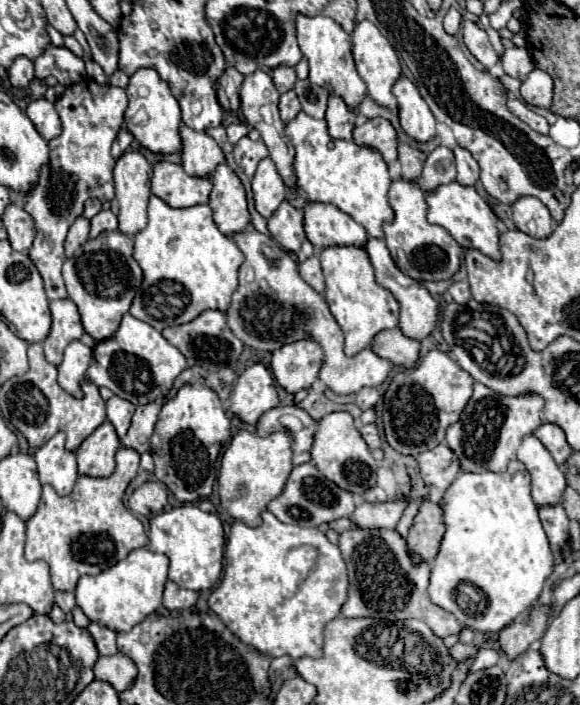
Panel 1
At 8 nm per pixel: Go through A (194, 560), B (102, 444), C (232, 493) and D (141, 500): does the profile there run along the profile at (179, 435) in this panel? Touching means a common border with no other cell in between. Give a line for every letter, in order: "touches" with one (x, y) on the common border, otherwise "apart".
A: touches (188, 503)
B: apart
C: touches (216, 481)
D: touches (162, 483)

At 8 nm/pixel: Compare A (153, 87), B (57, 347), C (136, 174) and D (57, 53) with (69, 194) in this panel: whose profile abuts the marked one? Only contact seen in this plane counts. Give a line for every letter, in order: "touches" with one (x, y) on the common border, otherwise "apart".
A: touches (126, 107)
B: touches (58, 299)
C: touches (113, 179)
D: touches (77, 82)

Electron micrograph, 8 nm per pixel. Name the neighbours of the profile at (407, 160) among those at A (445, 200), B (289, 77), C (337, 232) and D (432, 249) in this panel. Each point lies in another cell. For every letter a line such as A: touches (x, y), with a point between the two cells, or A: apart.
A: apart
B: apart
C: apart
D: touches (407, 180)

